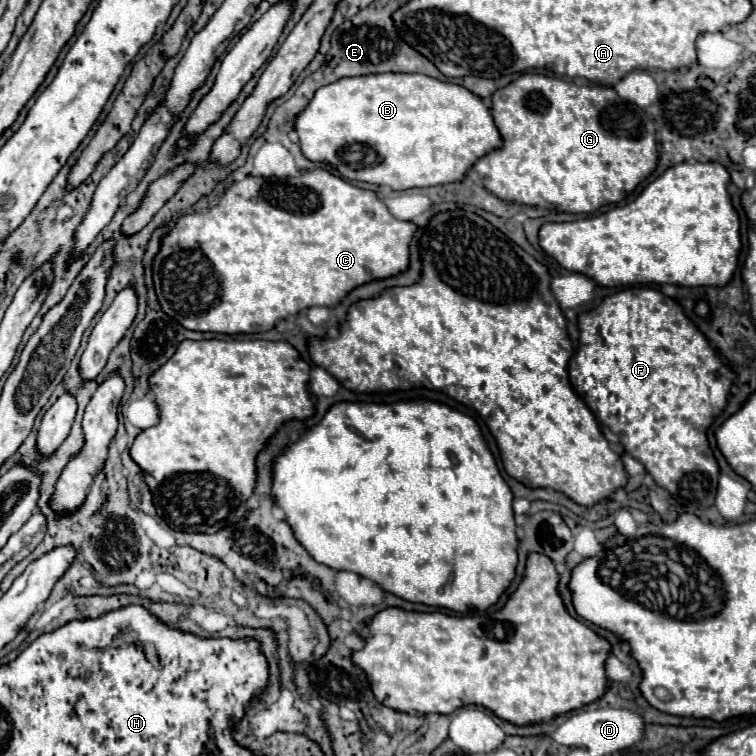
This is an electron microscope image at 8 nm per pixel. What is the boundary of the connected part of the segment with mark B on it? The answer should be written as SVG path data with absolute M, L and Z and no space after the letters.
M376 73L360 77L342 77L320 87L310 103L296 115L296 133L306 159L328 163L342 177L386 185L394 191L412 187L444 185L464 179L466 171L484 153L500 147L500 133L492 121L490 109L468 89L444 83L420 73Z

